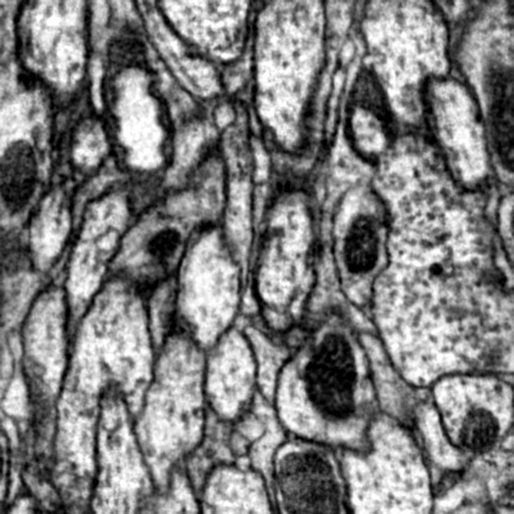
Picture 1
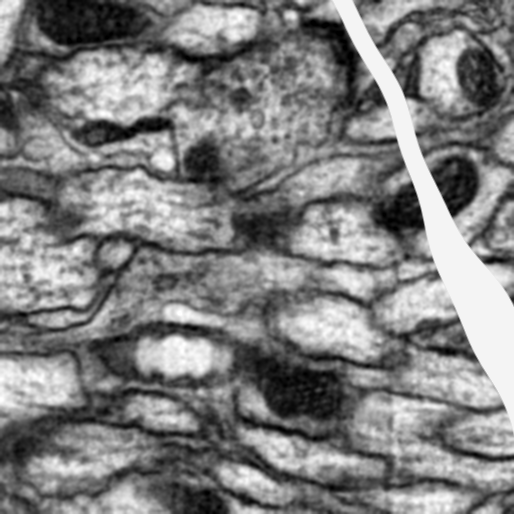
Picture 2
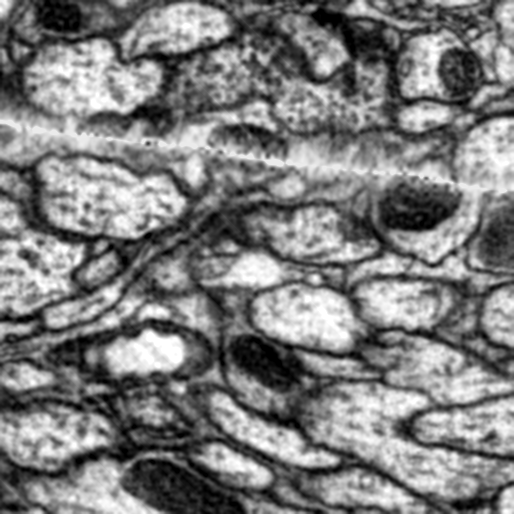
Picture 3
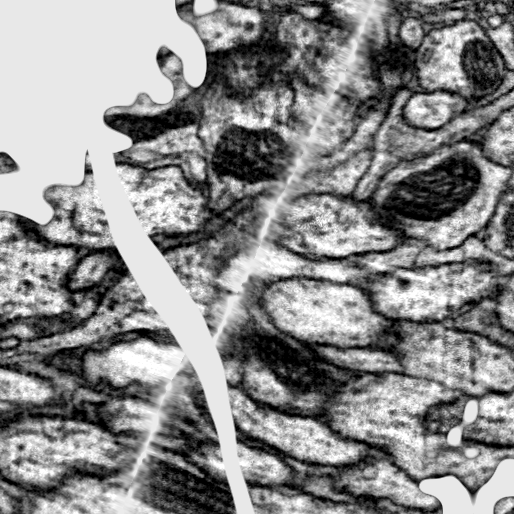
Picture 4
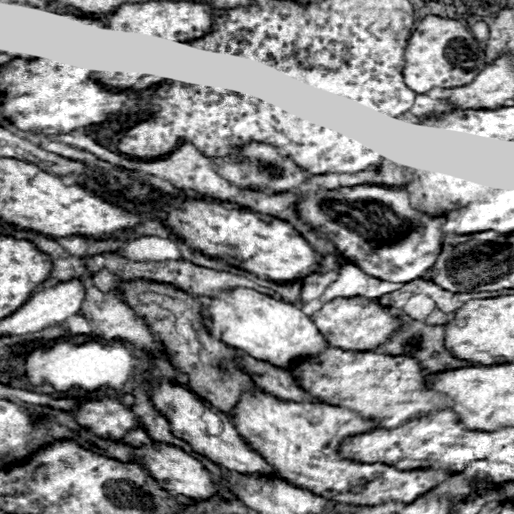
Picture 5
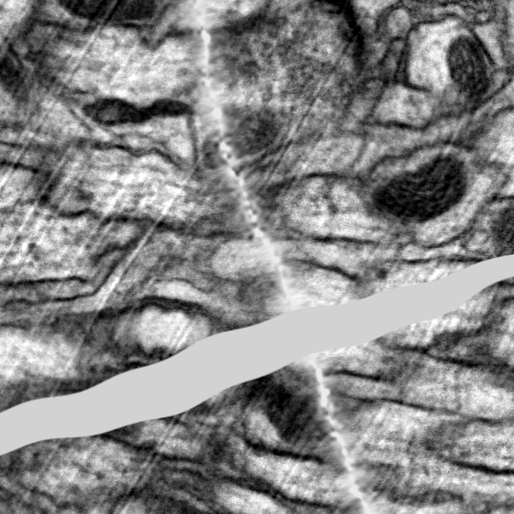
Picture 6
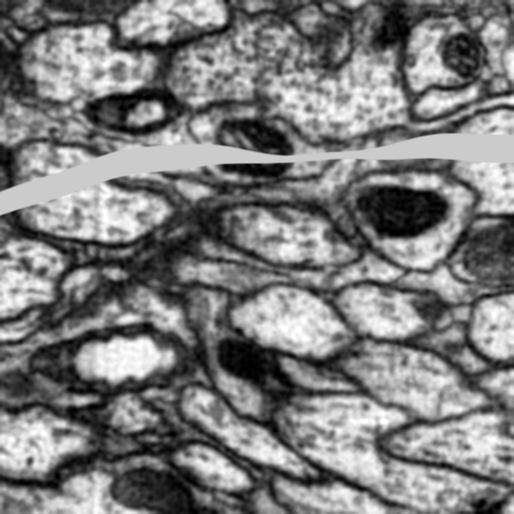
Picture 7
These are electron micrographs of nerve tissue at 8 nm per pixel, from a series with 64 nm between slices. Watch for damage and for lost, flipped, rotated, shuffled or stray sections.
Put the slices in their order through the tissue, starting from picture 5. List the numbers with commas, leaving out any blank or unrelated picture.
5, 1, 7, 3, 4, 6, 2

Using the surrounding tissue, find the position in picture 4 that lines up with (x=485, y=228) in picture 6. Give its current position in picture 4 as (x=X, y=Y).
(x=507, y=220)

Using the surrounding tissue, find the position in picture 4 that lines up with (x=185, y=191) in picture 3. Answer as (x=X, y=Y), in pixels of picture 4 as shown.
(x=191, y=190)

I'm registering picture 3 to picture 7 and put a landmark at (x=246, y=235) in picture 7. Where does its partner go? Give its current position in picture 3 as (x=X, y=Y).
(x=253, y=233)

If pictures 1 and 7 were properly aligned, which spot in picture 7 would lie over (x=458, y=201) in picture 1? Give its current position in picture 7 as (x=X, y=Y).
(x=231, y=35)

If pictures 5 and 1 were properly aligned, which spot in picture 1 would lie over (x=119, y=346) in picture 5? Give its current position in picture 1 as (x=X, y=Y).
(x=160, y=136)

